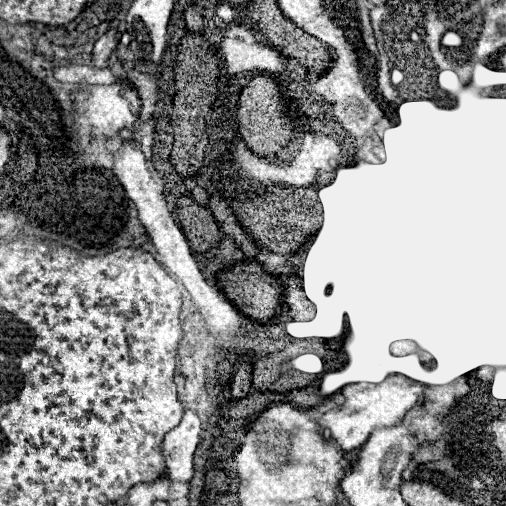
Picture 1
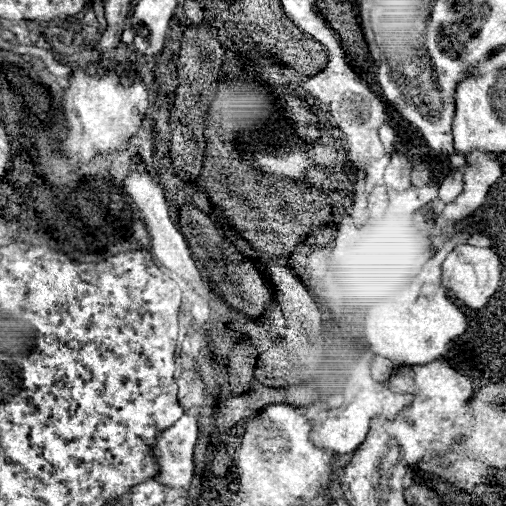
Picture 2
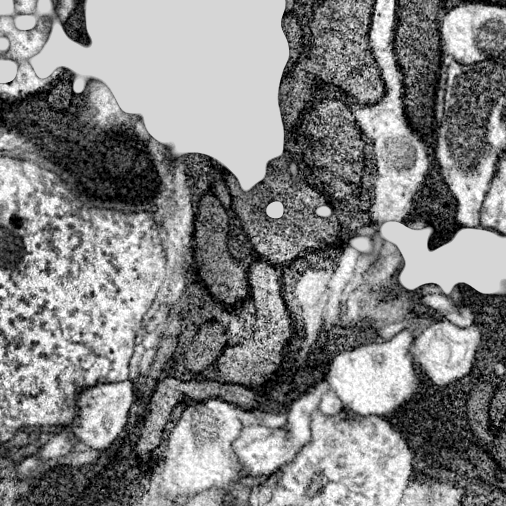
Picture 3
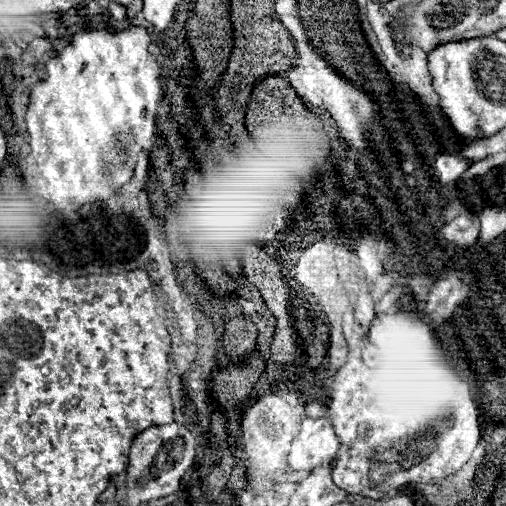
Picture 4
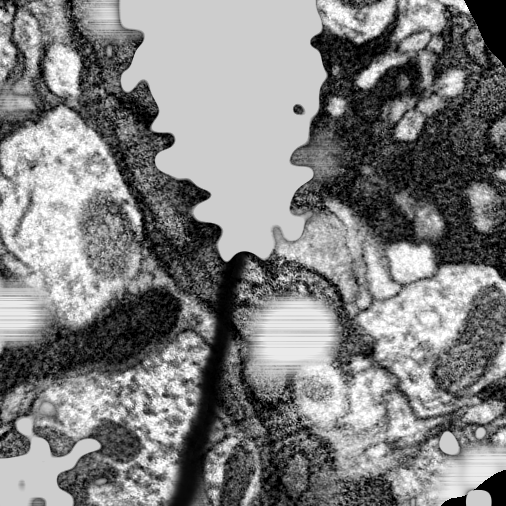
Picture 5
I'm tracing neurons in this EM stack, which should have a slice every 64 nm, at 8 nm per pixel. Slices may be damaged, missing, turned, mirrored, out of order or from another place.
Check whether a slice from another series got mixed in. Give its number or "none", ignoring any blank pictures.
none

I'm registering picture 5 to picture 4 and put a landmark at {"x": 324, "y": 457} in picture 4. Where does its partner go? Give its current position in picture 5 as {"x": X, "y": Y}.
{"x": 394, "y": 395}

